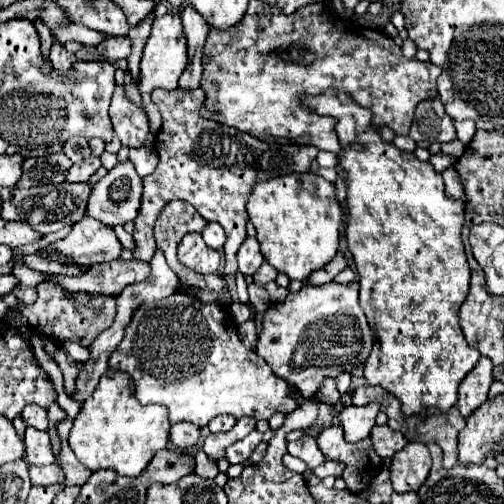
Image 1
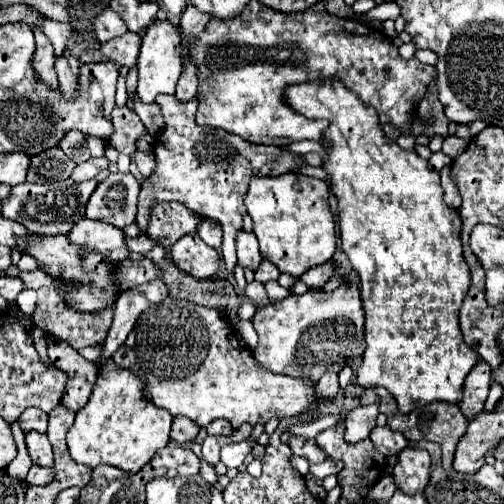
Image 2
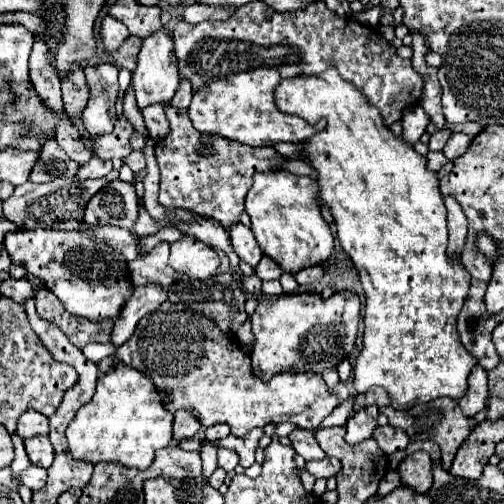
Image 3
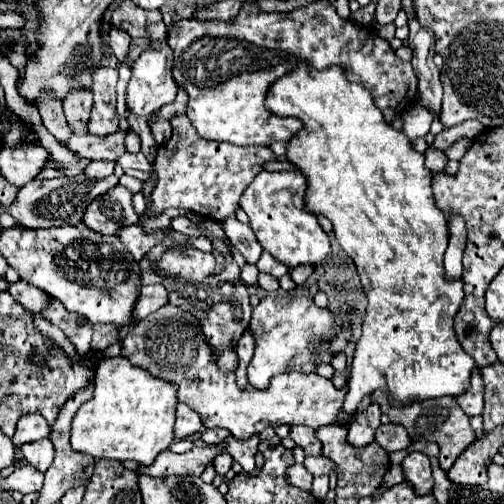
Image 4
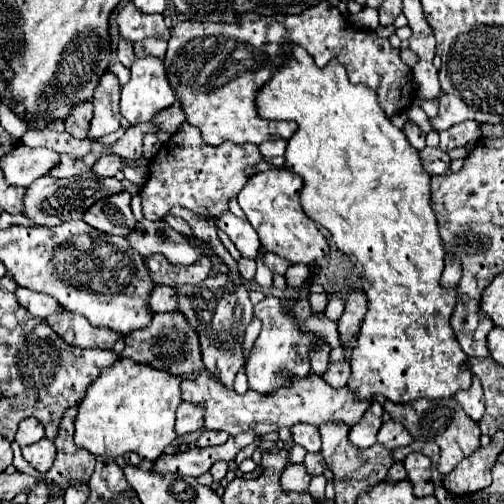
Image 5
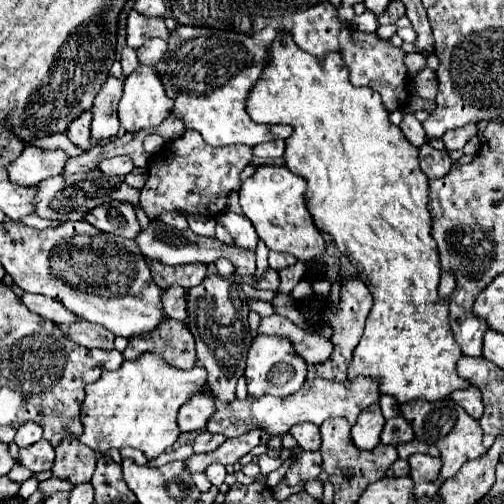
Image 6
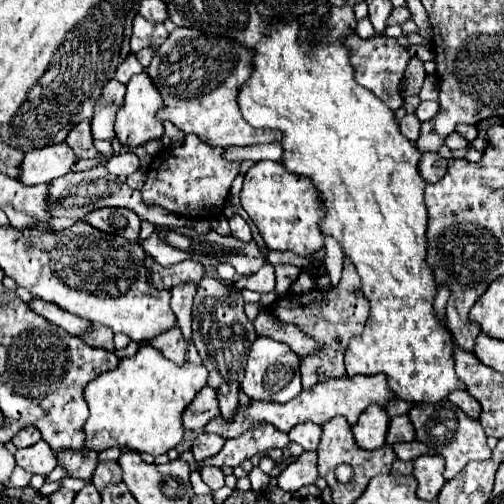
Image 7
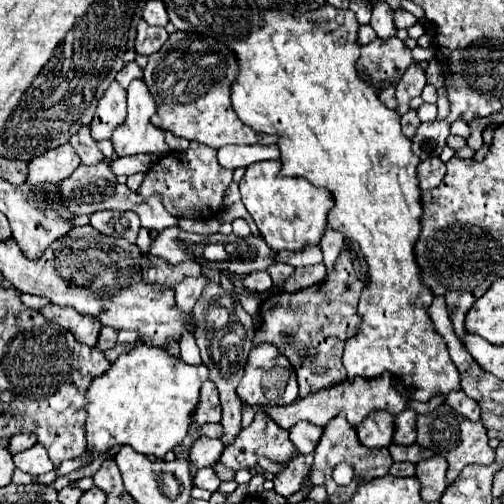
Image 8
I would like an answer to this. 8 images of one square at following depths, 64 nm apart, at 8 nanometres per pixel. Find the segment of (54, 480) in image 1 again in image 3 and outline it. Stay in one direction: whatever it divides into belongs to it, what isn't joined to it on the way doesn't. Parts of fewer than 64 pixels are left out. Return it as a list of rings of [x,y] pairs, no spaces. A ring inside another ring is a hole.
[[[30,464],[24,472],[20,472],[18,478],[30,490],[40,490],[46,486],[46,470],[40,466],[34,466],[34,464]]]

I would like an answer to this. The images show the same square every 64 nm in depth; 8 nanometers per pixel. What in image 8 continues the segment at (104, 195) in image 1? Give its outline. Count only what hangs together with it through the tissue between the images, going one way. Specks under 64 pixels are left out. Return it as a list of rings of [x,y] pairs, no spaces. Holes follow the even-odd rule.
[[[104,210],[104,212],[92,214],[90,226],[96,228],[100,234],[106,234],[112,238],[124,238],[128,242],[136,242],[136,236],[140,230],[140,218],[134,212]]]

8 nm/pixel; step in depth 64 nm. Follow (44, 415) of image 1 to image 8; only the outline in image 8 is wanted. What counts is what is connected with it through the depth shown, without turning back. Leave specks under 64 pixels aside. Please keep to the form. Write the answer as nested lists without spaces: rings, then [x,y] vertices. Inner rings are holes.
[[[16,434],[16,436],[10,438],[8,452],[18,454],[18,452],[24,452],[24,450],[32,448],[34,444],[36,444],[36,436],[32,436],[32,434]]]

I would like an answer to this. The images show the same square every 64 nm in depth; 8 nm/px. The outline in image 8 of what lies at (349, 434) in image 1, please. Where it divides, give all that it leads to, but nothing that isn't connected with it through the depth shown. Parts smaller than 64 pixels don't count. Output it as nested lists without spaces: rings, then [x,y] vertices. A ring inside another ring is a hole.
[[[376,412],[356,428],[360,442],[366,448],[384,448],[392,444],[394,434],[394,420],[392,416],[384,416],[384,412]]]

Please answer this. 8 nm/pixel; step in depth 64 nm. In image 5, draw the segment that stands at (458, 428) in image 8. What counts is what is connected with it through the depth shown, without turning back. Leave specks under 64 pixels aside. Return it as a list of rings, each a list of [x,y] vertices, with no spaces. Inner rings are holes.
[[[440,398],[440,400],[414,400],[406,404],[394,404],[386,400],[384,410],[390,412],[394,420],[400,420],[408,432],[414,436],[414,440],[426,440],[426,442],[436,442],[440,446],[440,462],[438,462],[438,472],[440,476],[450,474],[456,464],[476,452],[480,448],[480,428],[478,424],[462,410],[462,406],[454,398]]]

